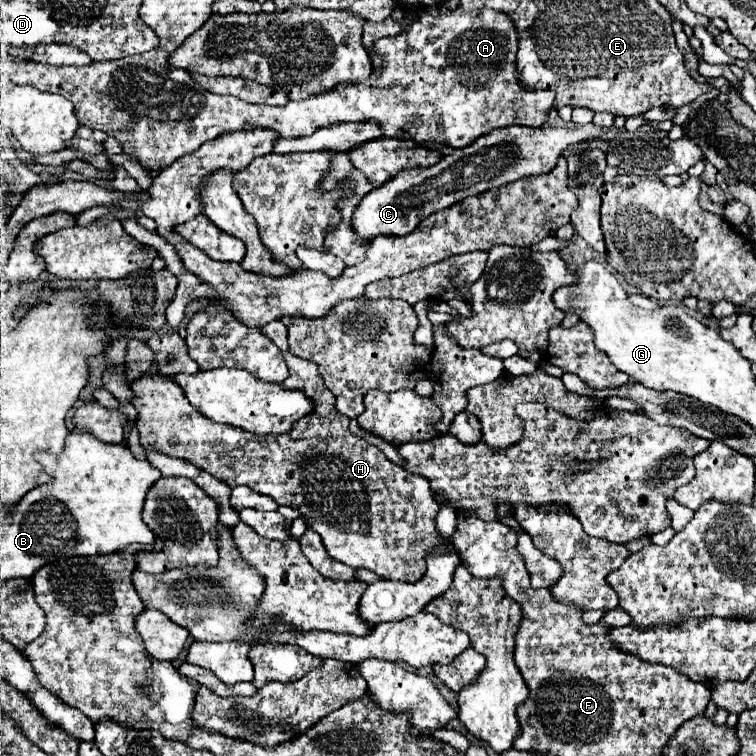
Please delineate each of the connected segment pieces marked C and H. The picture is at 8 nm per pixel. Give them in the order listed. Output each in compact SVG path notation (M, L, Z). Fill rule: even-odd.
M594 123L570 127L500 127L476 139L468 147L458 149L452 155L444 155L432 167L416 167L408 171L400 171L394 179L384 183L382 187L370 191L362 197L360 205L352 213L352 231L360 241L368 243L378 235L396 237L408 235L414 227L428 215L438 209L446 209L454 203L470 195L480 195L488 189L496 189L500 185L518 181L530 175L542 175L556 167L560 155L578 143L590 139L602 139L608 133L606 127L598 127Z
M284 353L284 359L290 369L290 377L282 383L286 389L300 389L314 403L314 413L302 417L292 425L292 433L282 435L252 435L250 431L220 425L204 415L200 415L186 399L184 391L170 381L168 377L160 377L156 365L148 369L144 377L132 383L134 401L132 405L138 411L136 429L140 433L140 443L146 451L158 451L168 457L184 459L198 469L214 475L220 481L226 481L230 489L236 485L246 485L256 493L272 497L278 505L288 505L298 509L306 519L306 525L314 529L328 551L328 555L340 563L350 567L370 569L384 579L396 581L418 581L426 571L424 555L430 547L436 547L440 539L436 539L434 517L440 505L434 499L428 479L418 475L408 475L400 465L386 459L386 455L374 445L354 437L348 431L348 417L340 415L334 407L334 395L324 387L324 381L318 373L316 363L304 361L292 353Z

